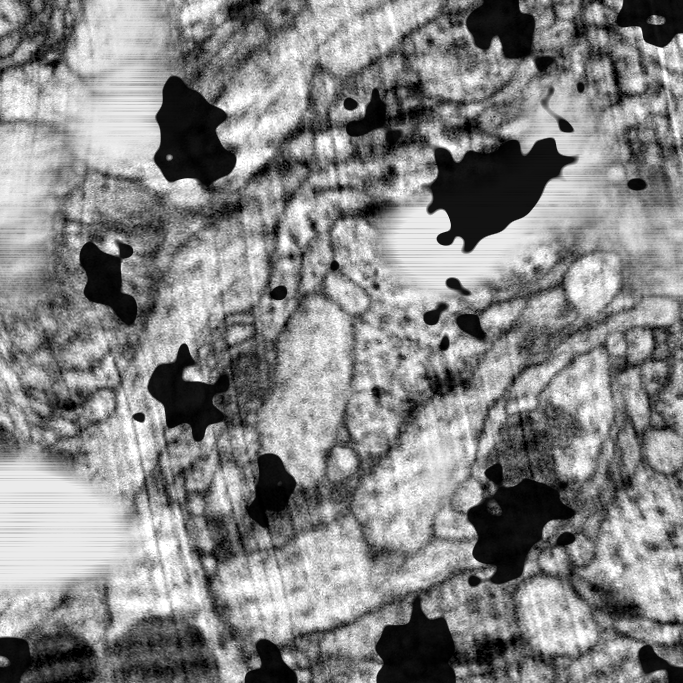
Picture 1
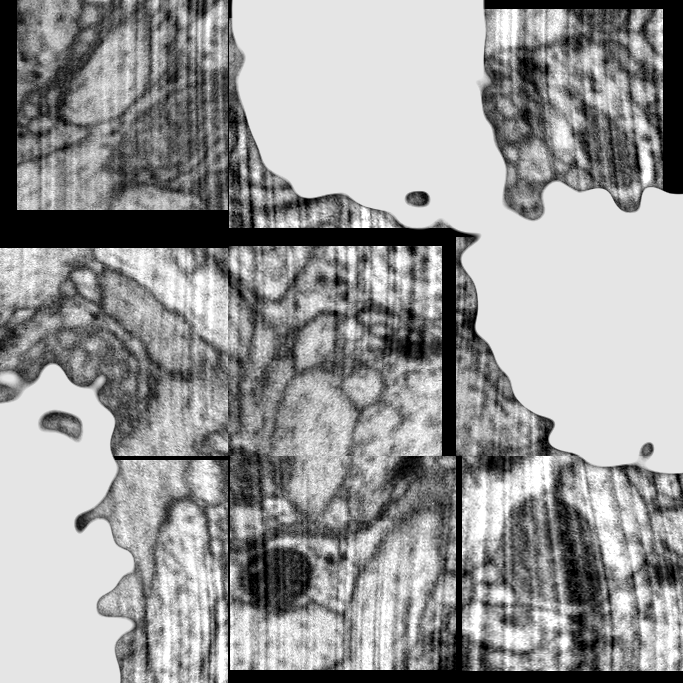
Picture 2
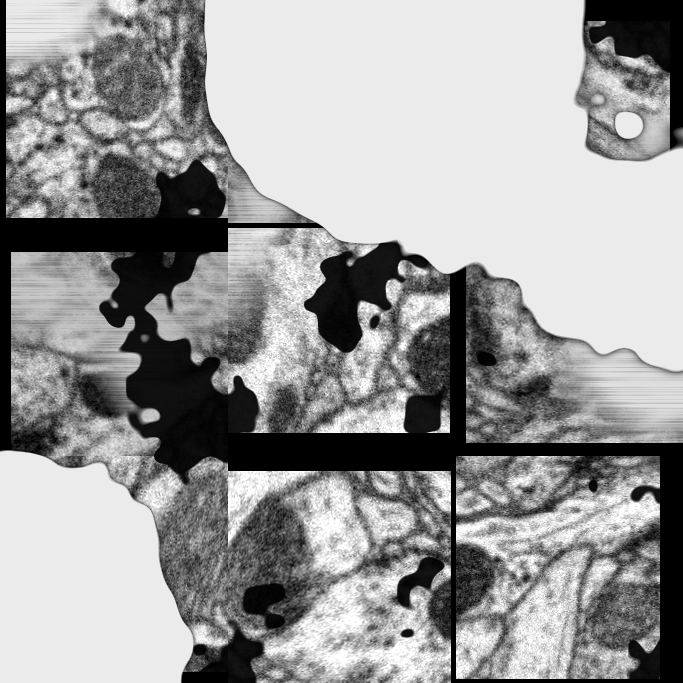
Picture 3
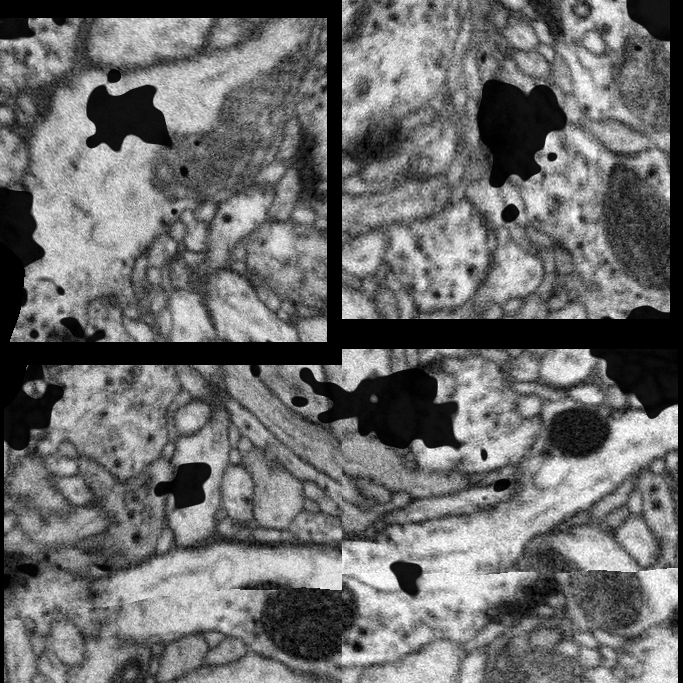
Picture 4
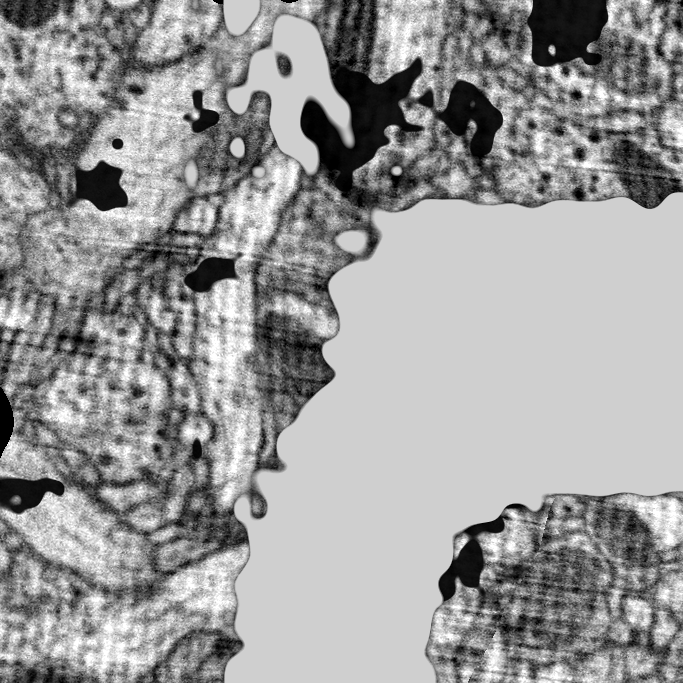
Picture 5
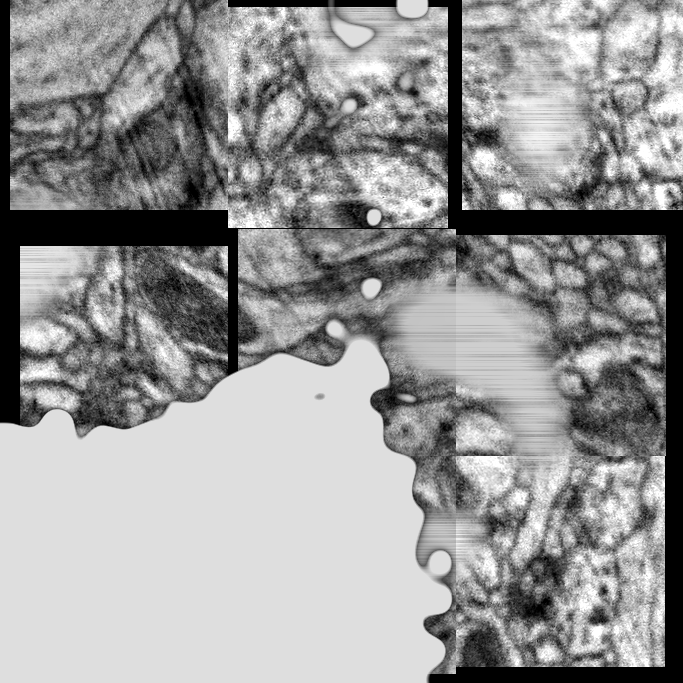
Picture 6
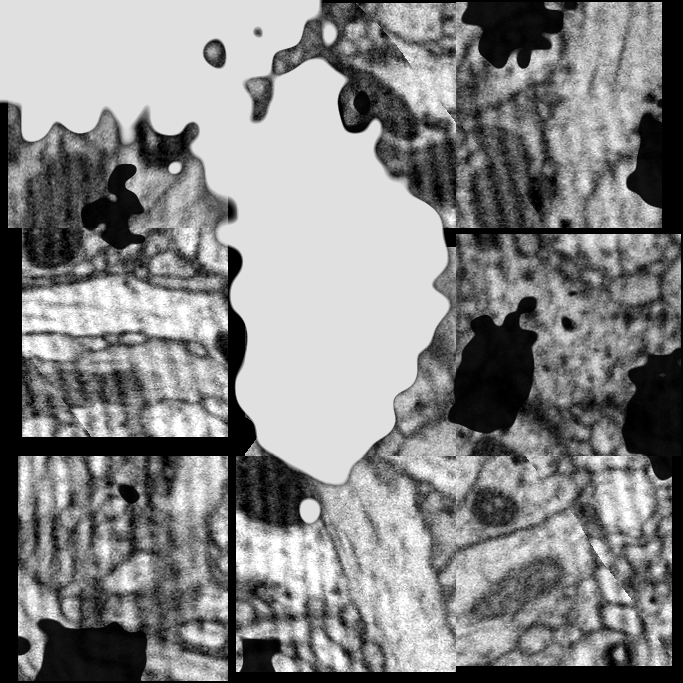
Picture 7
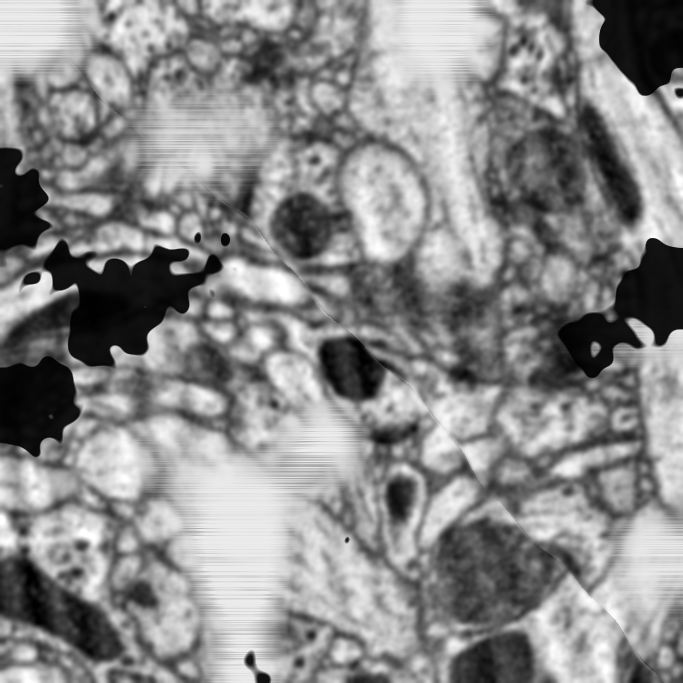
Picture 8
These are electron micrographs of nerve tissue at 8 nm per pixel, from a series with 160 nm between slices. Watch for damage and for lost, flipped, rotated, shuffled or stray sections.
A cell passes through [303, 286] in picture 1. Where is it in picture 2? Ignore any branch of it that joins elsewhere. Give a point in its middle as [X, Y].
[316, 341]

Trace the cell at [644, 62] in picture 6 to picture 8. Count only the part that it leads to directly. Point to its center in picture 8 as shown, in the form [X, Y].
[113, 85]

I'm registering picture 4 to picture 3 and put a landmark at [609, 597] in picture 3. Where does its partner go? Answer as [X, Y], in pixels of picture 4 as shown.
[510, 666]

